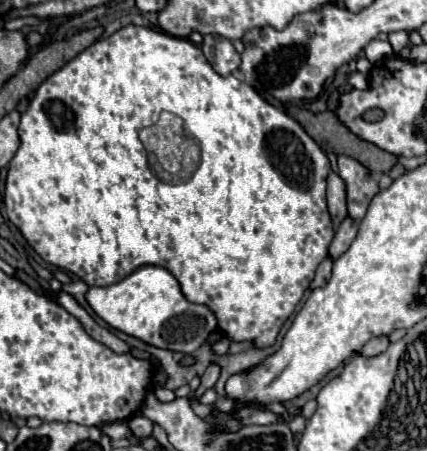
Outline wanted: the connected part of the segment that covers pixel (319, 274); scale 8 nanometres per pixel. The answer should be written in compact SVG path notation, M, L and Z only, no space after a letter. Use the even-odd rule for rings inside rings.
M326 257L326 259L318 265L318 269L316 269L316 277L314 277L314 281L310 283L310 289L324 287L324 285L328 283L328 279L330 279L330 271L332 271L332 259Z

